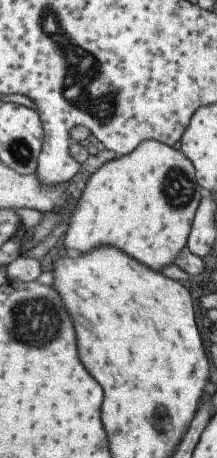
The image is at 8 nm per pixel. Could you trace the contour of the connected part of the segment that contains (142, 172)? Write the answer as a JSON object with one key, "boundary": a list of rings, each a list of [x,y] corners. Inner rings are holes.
{"boundary":[[[143,140],[129,154],[105,162],[87,178],[85,186],[79,190],[75,208],[70,210],[69,224],[62,235],[62,244],[68,253],[80,254],[99,246],[113,246],[141,262],[143,266],[161,271],[173,263],[181,248],[186,246],[201,190],[195,182],[193,165],[181,151],[155,140]]]}

